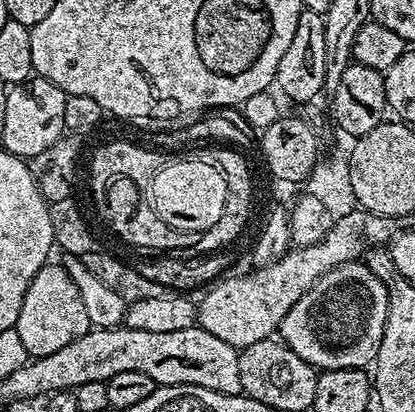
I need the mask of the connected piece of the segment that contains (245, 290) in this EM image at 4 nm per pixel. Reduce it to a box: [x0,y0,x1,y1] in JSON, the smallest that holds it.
[196,211,398,351]

